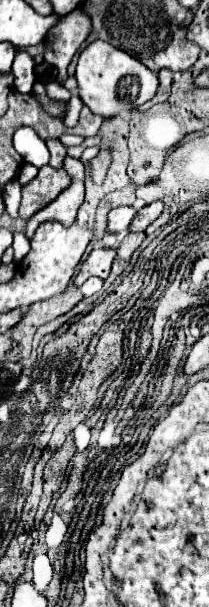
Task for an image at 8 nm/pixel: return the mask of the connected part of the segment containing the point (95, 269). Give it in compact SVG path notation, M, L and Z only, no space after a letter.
M94 248L88 254L88 258L84 260L78 276L74 278L74 286L80 286L90 276L98 276L98 278L106 280L110 274L110 266L112 266L114 256L116 256L116 250L112 250L112 248Z

